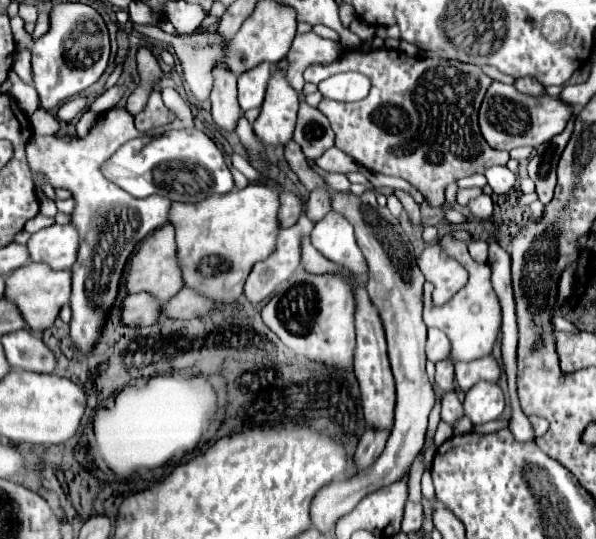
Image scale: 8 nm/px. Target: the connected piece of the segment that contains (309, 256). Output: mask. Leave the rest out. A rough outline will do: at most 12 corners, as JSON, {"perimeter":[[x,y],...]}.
{"perimeter":[[303,240],[301,264],[311,274],[337,272],[341,266],[323,258]]}

